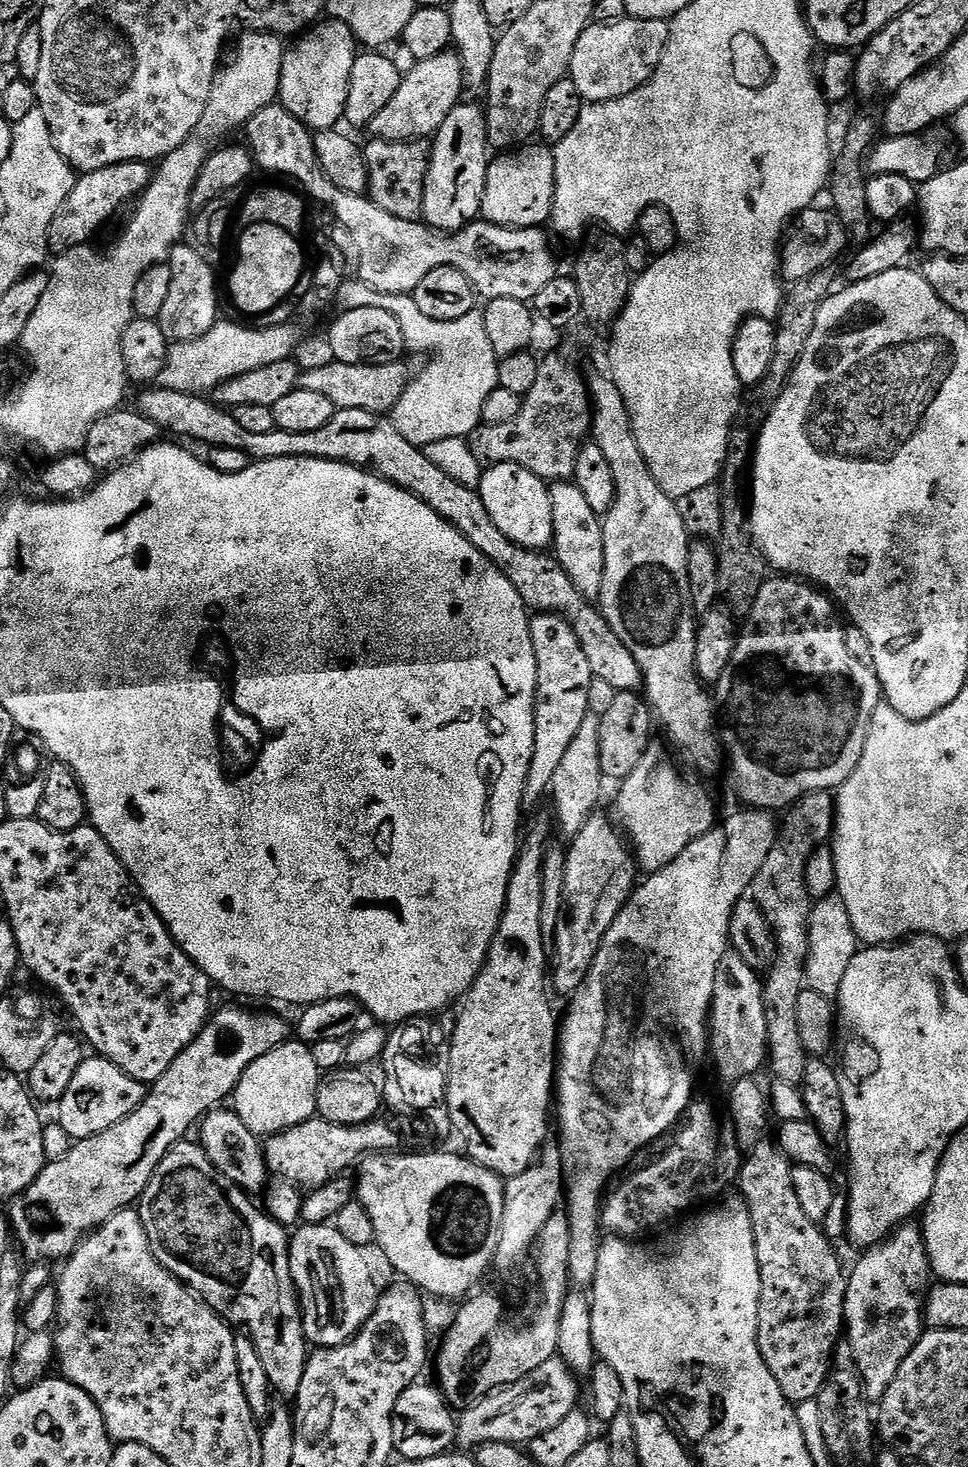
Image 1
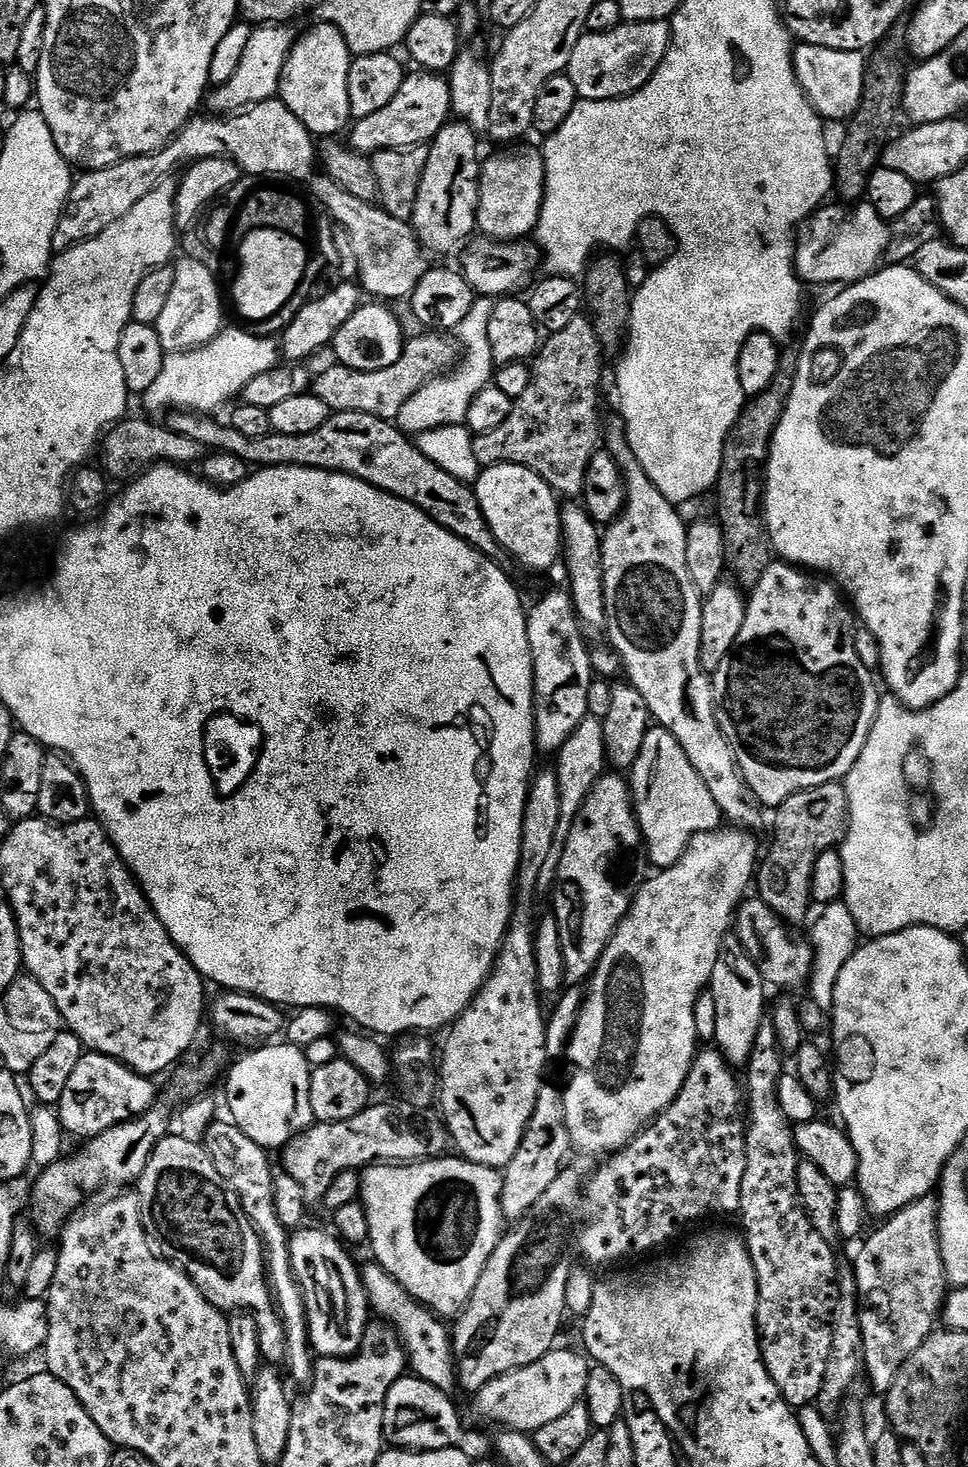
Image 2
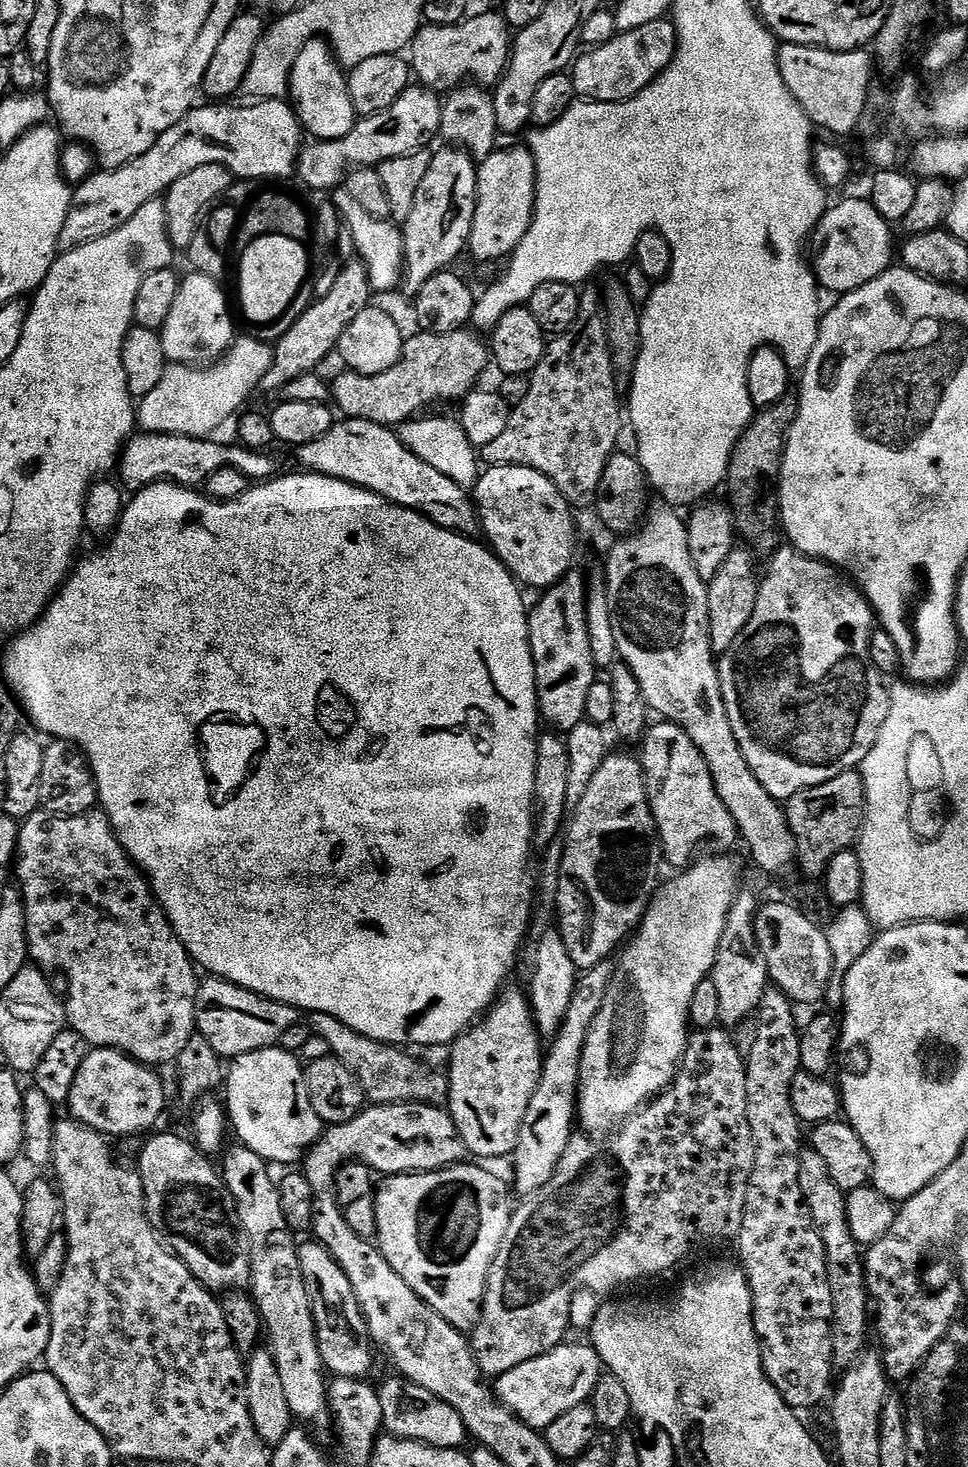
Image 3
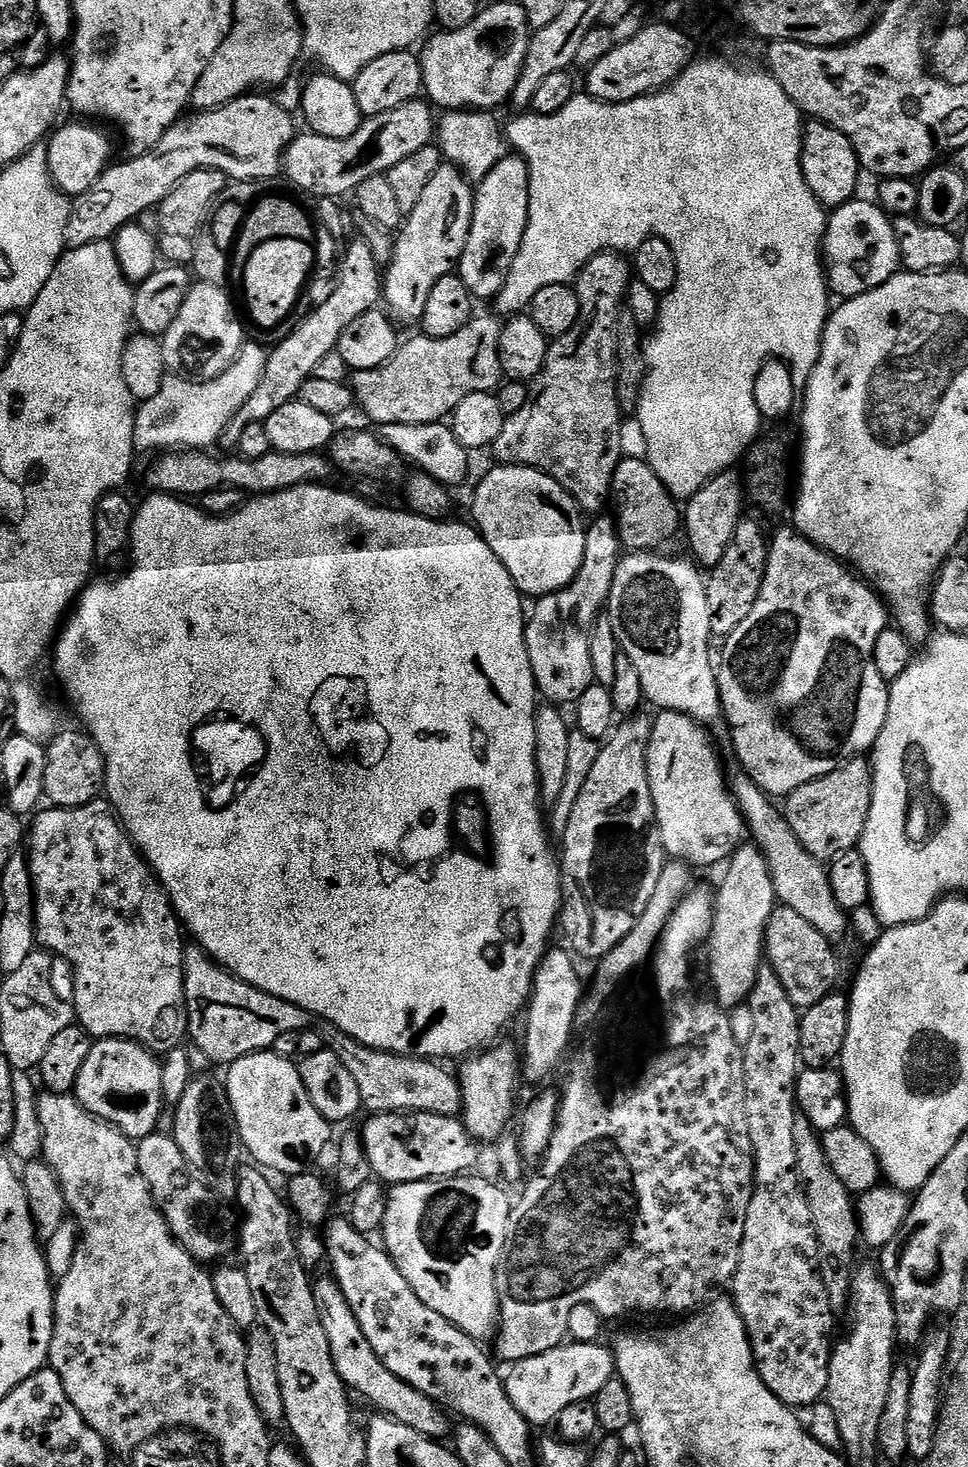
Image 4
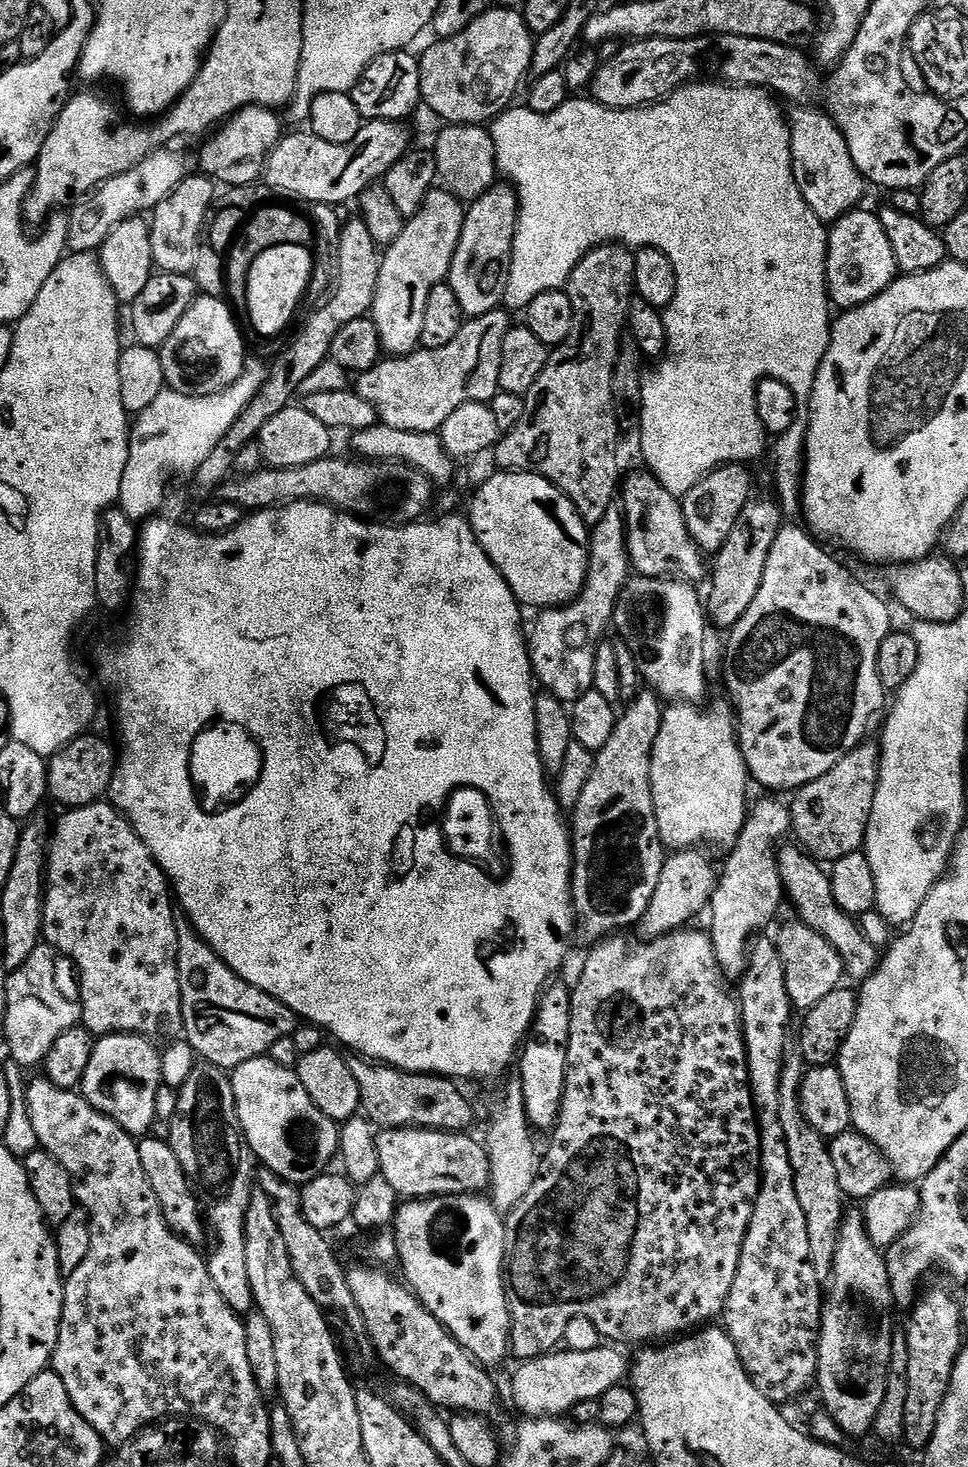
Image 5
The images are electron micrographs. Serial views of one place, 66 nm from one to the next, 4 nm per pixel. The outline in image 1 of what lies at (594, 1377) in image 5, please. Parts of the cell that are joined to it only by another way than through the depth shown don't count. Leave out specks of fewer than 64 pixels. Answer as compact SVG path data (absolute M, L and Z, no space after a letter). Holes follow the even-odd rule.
M554 1358L550 1362L542 1362L534 1374L522 1378L517 1384L490 1393L472 1408L463 1409L458 1420L459 1443L471 1446L490 1442L527 1445L529 1440L546 1434L546 1430L554 1430L554 1426L558 1426L566 1414L578 1407L579 1400L576 1399L580 1396L580 1388L576 1383L576 1373L570 1371L563 1360Z

